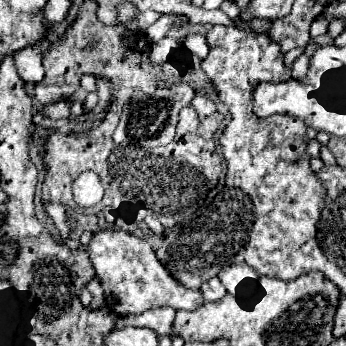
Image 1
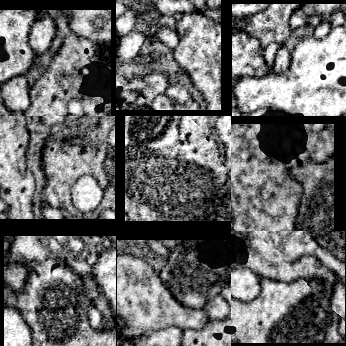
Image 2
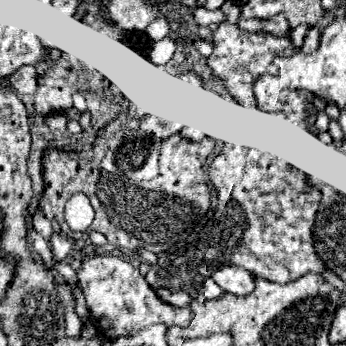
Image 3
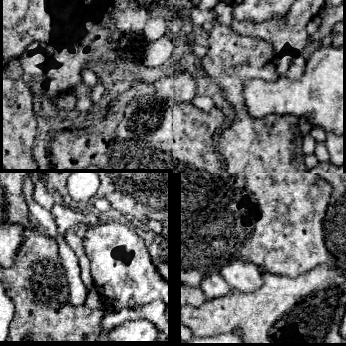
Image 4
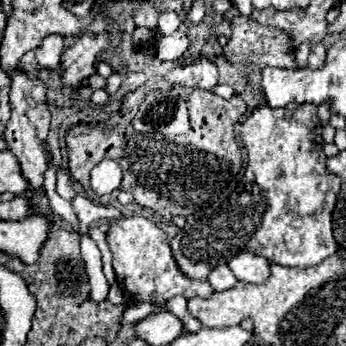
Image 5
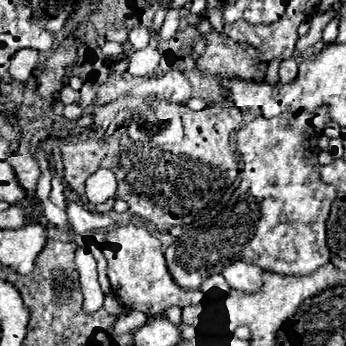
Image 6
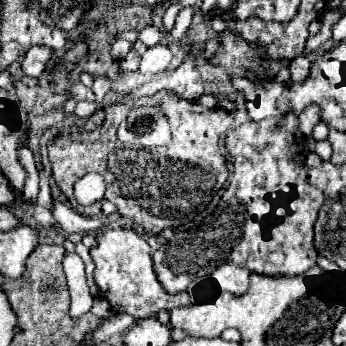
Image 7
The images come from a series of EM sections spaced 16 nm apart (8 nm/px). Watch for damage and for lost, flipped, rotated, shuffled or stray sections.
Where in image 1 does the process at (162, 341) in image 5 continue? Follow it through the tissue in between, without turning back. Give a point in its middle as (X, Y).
(136, 345)

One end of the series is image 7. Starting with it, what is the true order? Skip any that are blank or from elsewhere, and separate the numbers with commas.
7, 6, 5, 4, 3, 2, 1

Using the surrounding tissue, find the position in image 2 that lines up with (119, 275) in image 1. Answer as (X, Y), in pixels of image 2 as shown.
(124, 298)

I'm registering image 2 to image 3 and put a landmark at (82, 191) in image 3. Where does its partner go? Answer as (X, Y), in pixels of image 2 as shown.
(88, 172)

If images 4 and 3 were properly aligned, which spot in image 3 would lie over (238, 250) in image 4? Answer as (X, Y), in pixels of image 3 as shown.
(227, 257)

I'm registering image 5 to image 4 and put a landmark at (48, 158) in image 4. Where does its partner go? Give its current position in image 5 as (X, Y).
(63, 150)

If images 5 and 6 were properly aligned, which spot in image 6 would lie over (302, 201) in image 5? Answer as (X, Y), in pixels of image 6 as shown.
(297, 209)

